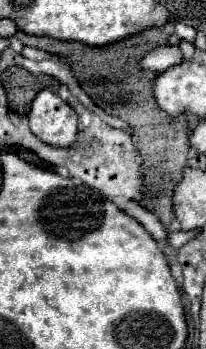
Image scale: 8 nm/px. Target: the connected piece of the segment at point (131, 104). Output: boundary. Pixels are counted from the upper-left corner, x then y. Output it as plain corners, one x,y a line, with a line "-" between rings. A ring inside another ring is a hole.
168,22
164,28
150,28
142,34
136,34
128,40
110,44
110,46
86,46
82,42
64,42
54,38
42,38
42,36
28,36
24,32
18,32
16,36
24,46
42,48
50,54
64,56
70,64
70,70
82,90
90,96
90,100
96,104
98,114
102,118
102,112
112,114
120,120
126,120
132,128
133,134
138,138
139,154
142,157
142,169
144,171
144,192
146,192
146,206
150,212
154,212
164,226
170,224
172,214
172,192
178,184
184,166
188,164
190,148
188,148
188,116
168,116
162,108
158,108
154,98
154,78
160,72
144,70
140,66
140,60
154,48
166,46
168,38
174,34
174,24

